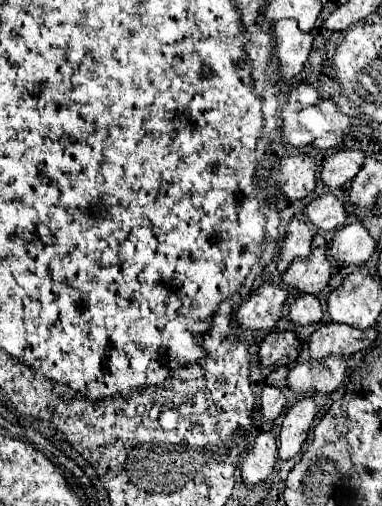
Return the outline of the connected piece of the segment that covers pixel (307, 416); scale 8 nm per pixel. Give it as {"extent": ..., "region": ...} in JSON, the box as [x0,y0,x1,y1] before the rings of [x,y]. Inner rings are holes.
{"extent":[279,397,319,459],"region":[[[313,397],[299,399],[287,409],[281,429],[279,429],[279,457],[281,459],[291,459],[301,451],[303,443],[309,437],[317,411],[319,411],[319,405]]]}

